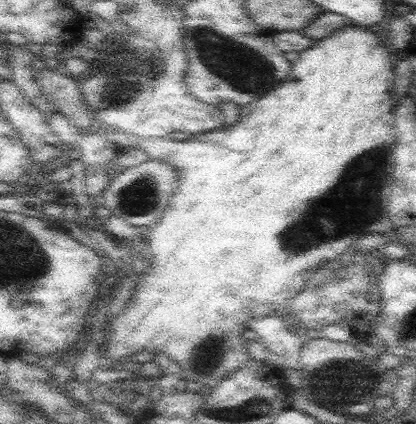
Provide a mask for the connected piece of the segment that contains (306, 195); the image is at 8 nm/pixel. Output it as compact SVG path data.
M346 25L337 32L328 34L324 39L316 40L314 45L305 49L299 55L296 63L292 64L292 69L280 85L277 85L271 92L265 93L258 101L252 101L246 108L240 110L239 120L234 127L224 127L216 129L206 135L198 135L190 140L176 141L173 138L148 138L140 139L136 136L125 135L124 132L117 132L112 128L106 129L101 126L101 121L93 115L93 109L85 103L78 81L65 72L45 69L43 72L35 73L33 80L38 83L41 92L55 105L58 112L62 112L76 127L83 129L93 129L95 133L102 137L113 139L119 142L121 147L131 145L132 148L141 148L146 151L150 158L156 160L166 160L168 165L172 165L179 175L179 188L175 191L174 197L170 199L165 212L160 221L149 226L149 234L144 242L151 251L152 265L149 265L142 274L138 276L135 293L129 300L126 307L116 316L110 317L106 326L105 341L100 345L100 362L98 368L111 368L118 362L125 362L124 357L130 357L140 353L140 351L150 351L155 353L156 358L167 355L170 360L176 363L181 371L184 381L197 383L200 391L205 393L216 389L228 373L236 373L244 365L250 363L248 352L248 339L242 336L242 332L247 329L247 325L259 317L276 316L274 309L290 307L292 299L303 291L307 281L312 274L325 263L340 257L353 243L366 233L392 234L394 231L392 220L388 215L389 197L393 184L393 168L395 157L393 149L396 145L397 135L395 126L395 109L400 102L400 98L392 92L394 89L394 66L390 63L390 56L398 50L387 42L381 31L375 27L362 27L360 25Z

